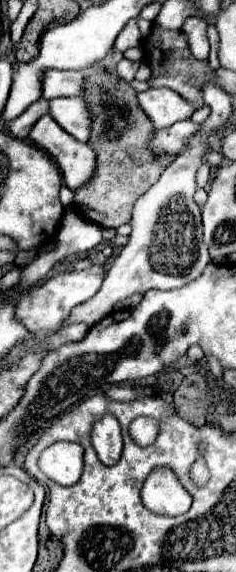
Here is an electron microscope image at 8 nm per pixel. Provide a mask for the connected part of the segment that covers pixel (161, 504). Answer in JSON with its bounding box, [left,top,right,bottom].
[141,469,191,515]

